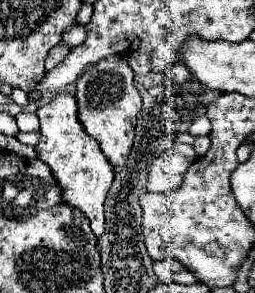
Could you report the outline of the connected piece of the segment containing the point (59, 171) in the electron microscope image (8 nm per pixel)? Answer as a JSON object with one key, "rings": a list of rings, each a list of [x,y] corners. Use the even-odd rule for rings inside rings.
{"rings":[[[57,94],[51,102],[37,110],[37,116],[39,116],[39,122],[41,122],[41,138],[39,138],[37,146],[35,146],[35,152],[37,152],[39,160],[43,160],[51,168],[51,172],[53,172],[53,176],[55,176],[59,188],[61,188],[63,202],[71,204],[73,208],[79,208],[91,220],[91,230],[99,238],[103,234],[103,224],[105,224],[105,220],[103,220],[103,202],[105,202],[107,190],[113,184],[113,166],[109,166],[109,160],[101,154],[97,142],[93,142],[93,138],[89,138],[85,134],[85,130],[81,130],[81,122],[77,122],[75,96]]]}

